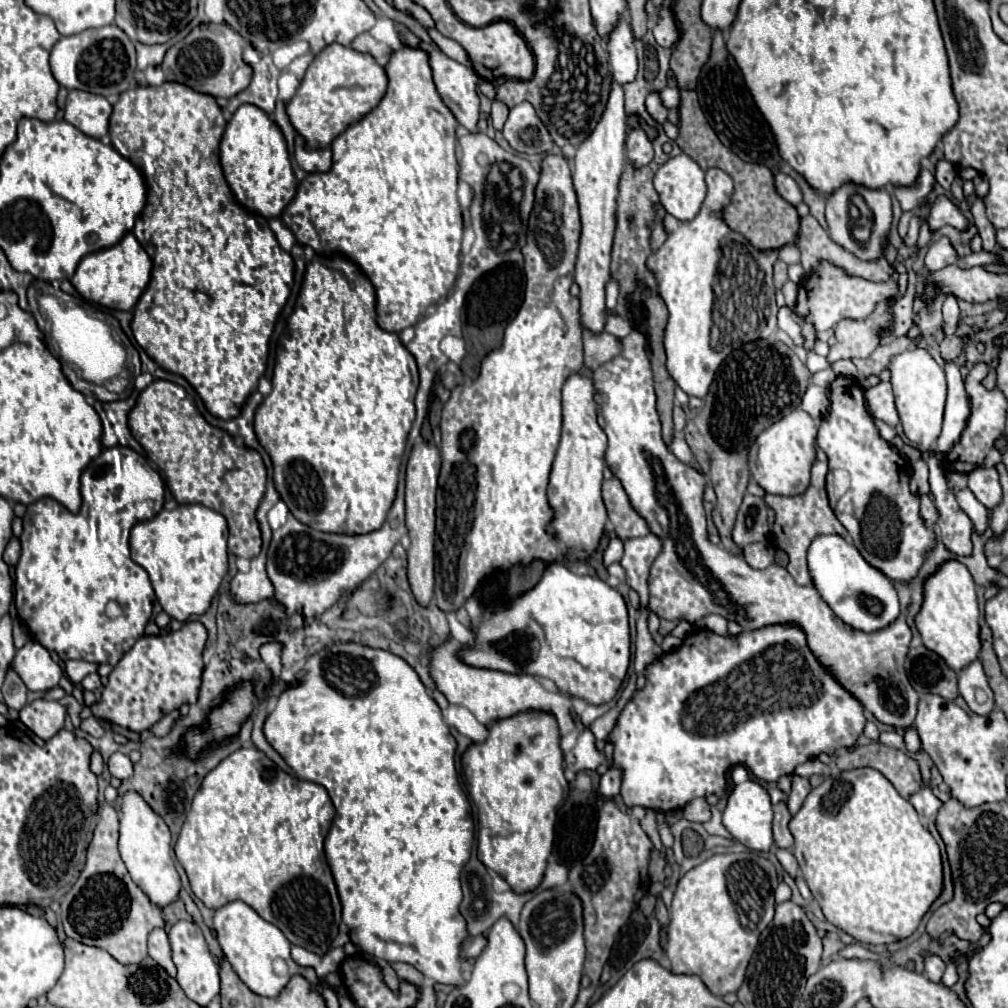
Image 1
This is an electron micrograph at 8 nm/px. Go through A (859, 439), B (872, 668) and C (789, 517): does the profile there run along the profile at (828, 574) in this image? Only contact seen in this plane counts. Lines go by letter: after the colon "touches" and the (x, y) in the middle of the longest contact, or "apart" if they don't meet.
A: touches (872, 565)
B: touches (847, 623)
C: touches (808, 550)

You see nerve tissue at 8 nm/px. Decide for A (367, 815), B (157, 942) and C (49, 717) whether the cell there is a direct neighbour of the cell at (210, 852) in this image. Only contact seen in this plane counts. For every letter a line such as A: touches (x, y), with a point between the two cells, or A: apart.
A: touches (324, 841)
B: apart
C: apart

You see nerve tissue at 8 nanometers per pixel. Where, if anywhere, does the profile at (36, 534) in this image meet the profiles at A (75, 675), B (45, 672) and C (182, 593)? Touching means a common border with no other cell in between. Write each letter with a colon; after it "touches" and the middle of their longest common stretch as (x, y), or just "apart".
A: touches (81, 660)
B: touches (41, 644)
C: touches (135, 561)

